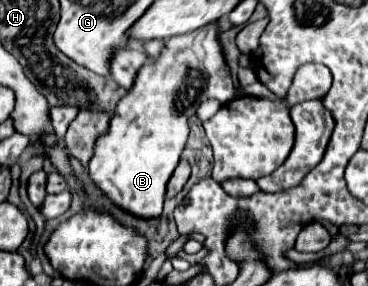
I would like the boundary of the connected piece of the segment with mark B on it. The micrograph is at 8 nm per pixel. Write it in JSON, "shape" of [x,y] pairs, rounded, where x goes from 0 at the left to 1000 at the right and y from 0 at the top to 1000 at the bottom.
{"shape":[[[573,77],[546,105],[448,140],[427,217],[383,238],[361,315],[345,315],[318,364],[291,462],[264,483],[242,615],[334,734],[383,762],[432,755],[443,741],[448,650],[514,483],[514,413],[552,350],[633,350],[639,301],[595,119],[595,84]]]}

